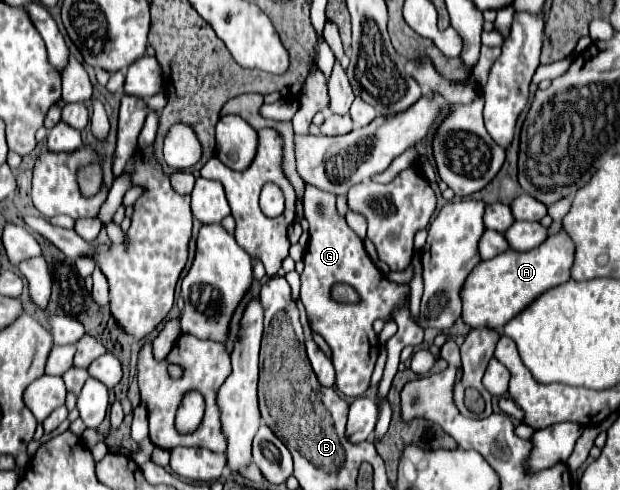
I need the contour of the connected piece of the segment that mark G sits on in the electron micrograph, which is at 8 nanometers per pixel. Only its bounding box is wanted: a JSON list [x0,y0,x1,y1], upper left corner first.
[301,186,409,398]

